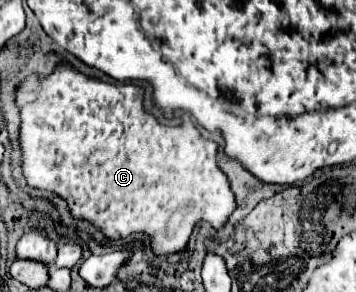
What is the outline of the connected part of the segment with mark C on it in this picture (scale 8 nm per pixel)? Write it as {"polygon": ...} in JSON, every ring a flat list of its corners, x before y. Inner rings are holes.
{"polygon":[[59,65,55,73,51,73,49,77,41,79,41,81,37,77,29,77,17,91,17,105,21,107,21,149,23,149,23,173,25,173,27,183,33,187,55,191,57,195,61,195,69,203,69,209,75,217,89,219,109,239,121,239,121,237,127,237,127,235,139,231,139,233,145,233,151,237,151,247,155,253,167,255,167,253,185,249,185,243,189,241,189,235,197,221,209,221,217,229,227,221,227,217,235,209,233,193,229,189,227,177,217,169,217,163,215,163,217,143,203,141,191,121,183,121,181,125,163,125,155,117,147,115,143,111,143,89,139,89,131,83,103,83,99,79,89,79,89,77,81,75,71,65]]}

